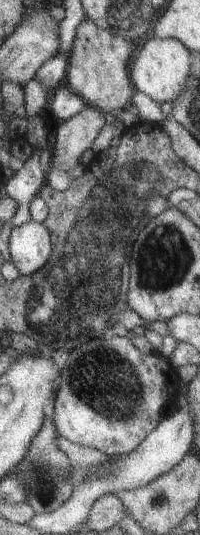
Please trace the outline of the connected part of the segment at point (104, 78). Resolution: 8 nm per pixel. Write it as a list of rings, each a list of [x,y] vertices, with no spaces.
[[[86,18],[77,27],[64,85],[81,95],[88,104],[103,112],[127,109],[136,91],[131,80],[131,71],[128,71],[134,43],[132,39],[114,35],[111,31],[98,27],[90,18]]]

